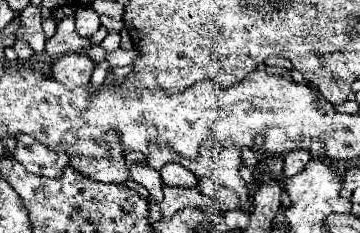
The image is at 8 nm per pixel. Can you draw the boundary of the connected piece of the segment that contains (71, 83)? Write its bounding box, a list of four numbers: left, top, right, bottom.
[52,53,94,89]

